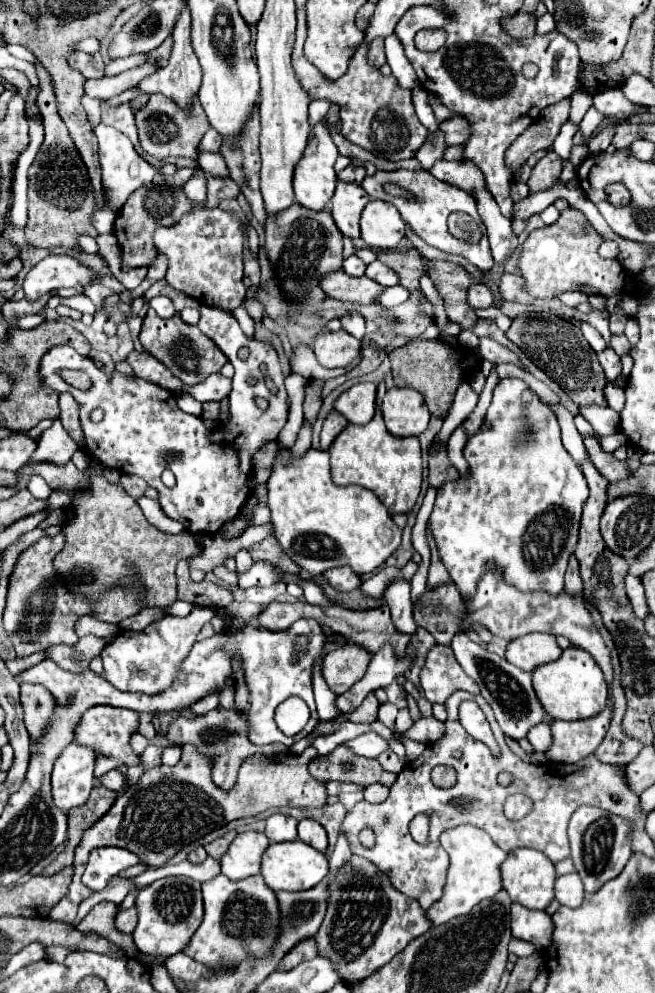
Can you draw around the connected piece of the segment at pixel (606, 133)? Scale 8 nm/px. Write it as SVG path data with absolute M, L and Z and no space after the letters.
M608 126L608 128L602 130L602 134L598 134L596 138L590 140L590 152L592 152L592 154L606 152L606 148L610 146L610 138L614 136L614 128L616 128L616 126Z

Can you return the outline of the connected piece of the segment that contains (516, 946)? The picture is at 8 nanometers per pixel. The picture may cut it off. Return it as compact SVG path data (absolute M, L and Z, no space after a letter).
M516 938L510 942L508 950L510 950L512 954L516 954L518 958L522 958L522 956L530 956L530 954L536 952L534 944L528 944L528 942L524 942L524 940L516 940Z

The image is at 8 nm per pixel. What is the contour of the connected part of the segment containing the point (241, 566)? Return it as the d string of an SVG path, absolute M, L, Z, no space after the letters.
M242 549L236 554L235 561L237 573L248 570L254 563L249 552L246 549Z

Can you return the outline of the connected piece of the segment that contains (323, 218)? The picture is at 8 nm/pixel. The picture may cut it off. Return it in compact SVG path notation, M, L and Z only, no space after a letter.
M296 202L278 216L268 216L266 220L266 250L278 278L282 280L282 288L288 296L300 300L308 312L314 312L324 300L324 292L316 284L316 278L342 266L342 238L344 236L334 224L330 212L314 212Z

